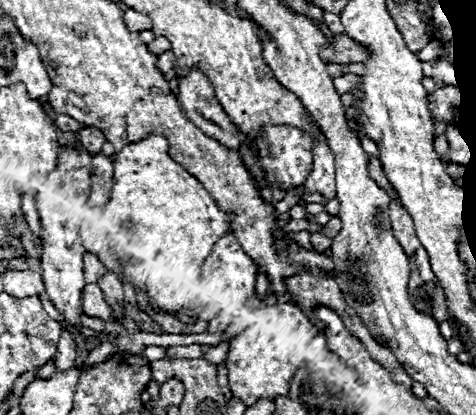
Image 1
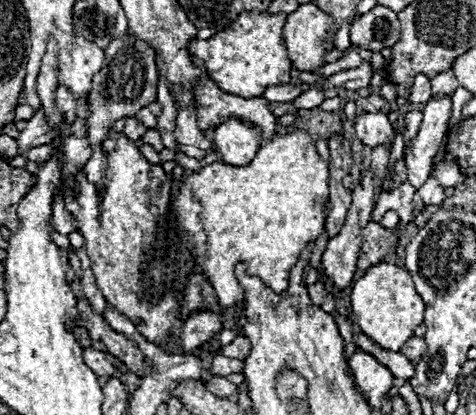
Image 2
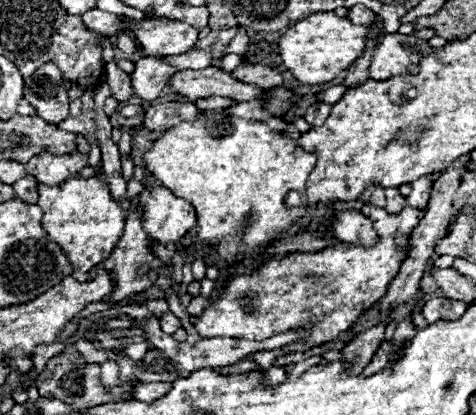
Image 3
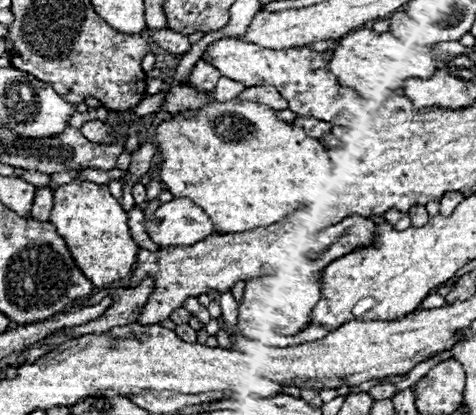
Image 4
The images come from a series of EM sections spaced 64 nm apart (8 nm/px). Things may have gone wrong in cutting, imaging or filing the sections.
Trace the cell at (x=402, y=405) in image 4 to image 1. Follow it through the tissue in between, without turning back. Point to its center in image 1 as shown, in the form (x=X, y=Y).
(x=332, y=0)

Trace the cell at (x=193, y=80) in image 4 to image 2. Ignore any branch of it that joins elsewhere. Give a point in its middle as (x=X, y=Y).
(x=372, y=128)

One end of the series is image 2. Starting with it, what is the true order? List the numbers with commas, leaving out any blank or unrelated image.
2, 3, 1, 4

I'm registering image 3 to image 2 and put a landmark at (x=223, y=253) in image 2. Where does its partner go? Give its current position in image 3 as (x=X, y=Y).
(x=285, y=217)

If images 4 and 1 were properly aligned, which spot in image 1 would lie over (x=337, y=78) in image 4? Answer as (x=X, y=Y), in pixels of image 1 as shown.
(x=43, y=166)

